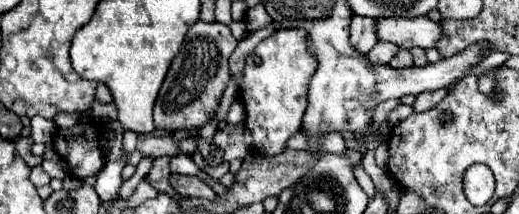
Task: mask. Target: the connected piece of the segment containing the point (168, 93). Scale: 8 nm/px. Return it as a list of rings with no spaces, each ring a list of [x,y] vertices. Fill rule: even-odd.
[[[198,21],[186,33],[186,39],[172,59],[170,69],[160,87],[156,105],[154,105],[154,125],[156,129],[178,131],[202,127],[208,119],[212,119],[220,107],[222,93],[230,81],[228,73],[228,57],[236,47],[236,39],[230,33],[228,25],[222,23],[204,23]]]

